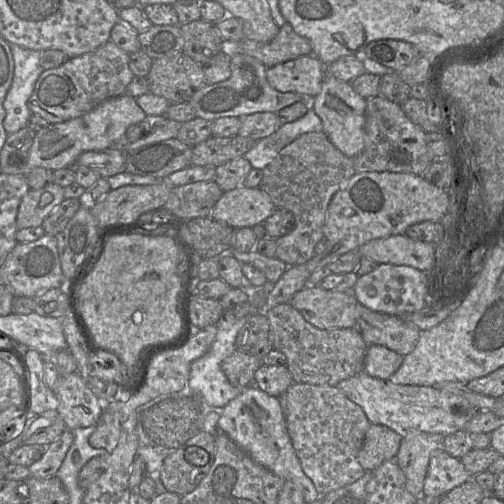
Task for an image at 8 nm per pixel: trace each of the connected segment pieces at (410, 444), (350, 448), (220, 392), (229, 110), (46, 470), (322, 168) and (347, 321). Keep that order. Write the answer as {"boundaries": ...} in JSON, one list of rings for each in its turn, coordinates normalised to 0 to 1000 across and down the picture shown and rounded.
{"boundaries":[[[[821,859],[798,871],[784,913],[806,948],[806,970],[821,984],[839,982],[855,899],[879,889],[881,865]]],[[[581,758],[565,778],[569,855],[605,942],[637,982],[687,966],[726,937],[708,913],[724,861],[736,839],[714,806],[692,794],[667,766]]],[[[482,629],[468,635],[464,641],[450,641],[450,637],[438,631],[429,643],[431,661],[417,692],[379,724],[373,768],[387,784],[399,786],[407,798],[421,808],[442,810],[484,772],[466,768],[454,760],[438,732],[438,722],[446,710],[468,694],[468,669],[492,633],[494,629]]],[[[460,101],[458,151],[446,161],[413,167],[377,196],[389,232],[427,240],[440,232],[480,232],[512,222],[552,224],[601,196],[597,187],[546,179],[530,161],[528,141],[530,133],[510,117]]],[[[131,851],[107,877],[91,887],[91,897],[83,909],[58,925],[60,946],[87,950],[109,944],[145,875],[145,855]]],[[[637,262],[591,270],[567,288],[522,335],[516,377],[550,415],[575,419],[585,433],[581,456],[548,474],[548,512],[569,528],[605,524],[625,506],[627,484],[643,472],[641,446],[661,387],[706,343],[700,313],[685,310]]],[[[609,565],[575,593],[573,601],[589,613],[603,633],[631,653],[704,651],[710,597],[698,579],[651,577],[631,567]]]]}

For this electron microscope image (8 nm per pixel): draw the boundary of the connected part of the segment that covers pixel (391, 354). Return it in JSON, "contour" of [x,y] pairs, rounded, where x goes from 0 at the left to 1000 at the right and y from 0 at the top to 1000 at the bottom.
{"contour":[[[732,685],[722,714],[720,738],[758,754],[770,754],[800,718],[800,706],[756,685]]]}

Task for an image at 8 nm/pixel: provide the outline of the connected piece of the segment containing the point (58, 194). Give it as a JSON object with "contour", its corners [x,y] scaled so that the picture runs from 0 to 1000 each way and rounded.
{"contour":[[[97,363],[79,375],[58,375],[44,391],[32,429],[36,456],[73,452],[127,397],[127,373]]]}

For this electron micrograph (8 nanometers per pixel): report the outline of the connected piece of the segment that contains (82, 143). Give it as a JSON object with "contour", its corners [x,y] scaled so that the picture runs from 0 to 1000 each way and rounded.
{"contour":[[[246,185],[216,194],[159,232],[99,246],[71,262],[56,298],[52,341],[73,331],[101,339],[145,331],[165,302],[208,298],[240,274],[260,248],[294,238],[296,228],[288,226],[266,192]]]}

